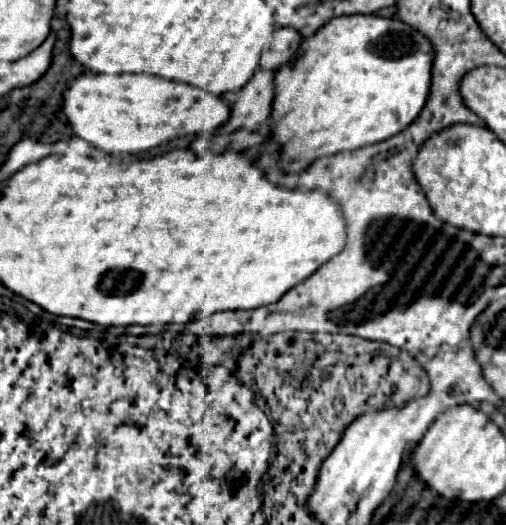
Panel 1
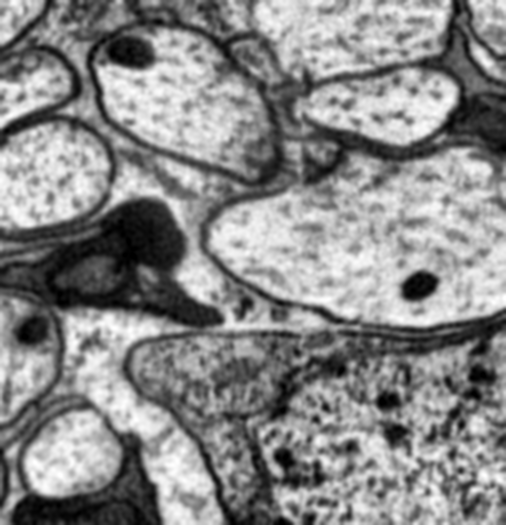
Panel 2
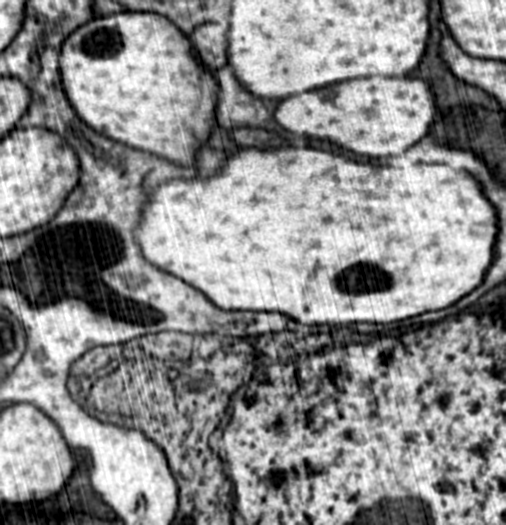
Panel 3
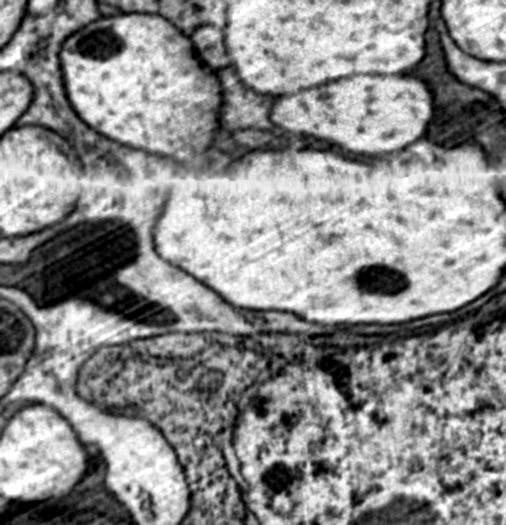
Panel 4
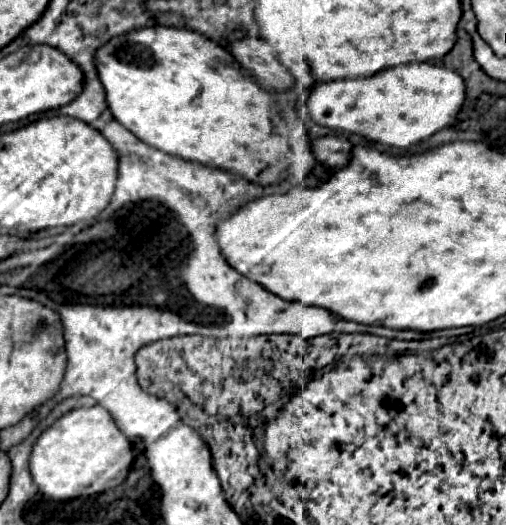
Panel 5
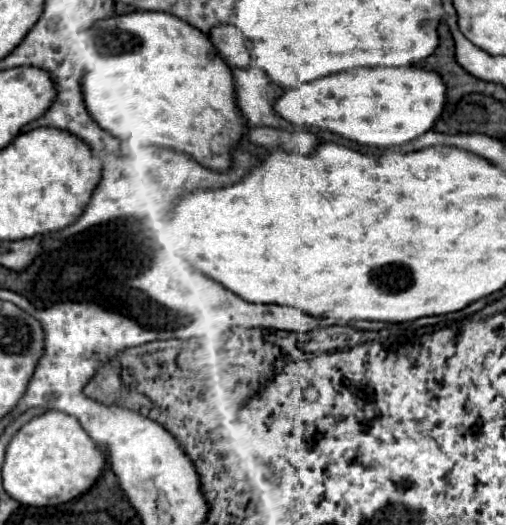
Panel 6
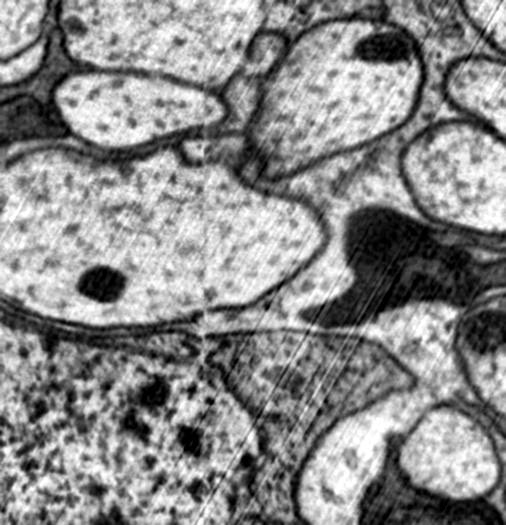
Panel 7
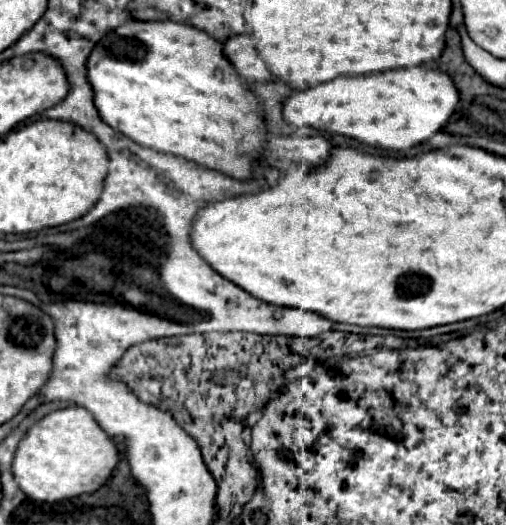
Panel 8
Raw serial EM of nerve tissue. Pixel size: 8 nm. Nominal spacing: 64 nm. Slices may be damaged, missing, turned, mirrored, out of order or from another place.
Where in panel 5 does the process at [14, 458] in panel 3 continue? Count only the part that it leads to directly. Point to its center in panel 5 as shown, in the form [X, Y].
[83, 454]

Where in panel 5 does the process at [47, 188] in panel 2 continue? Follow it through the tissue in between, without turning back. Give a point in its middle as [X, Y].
[55, 173]

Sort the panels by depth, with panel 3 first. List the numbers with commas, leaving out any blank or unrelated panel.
3, 4, 1, 6, 7, 8, 2, 5

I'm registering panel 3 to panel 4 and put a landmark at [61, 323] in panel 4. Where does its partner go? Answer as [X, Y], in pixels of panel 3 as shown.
[56, 323]

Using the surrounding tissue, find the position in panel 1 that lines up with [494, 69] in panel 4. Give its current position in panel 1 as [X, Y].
[6, 69]

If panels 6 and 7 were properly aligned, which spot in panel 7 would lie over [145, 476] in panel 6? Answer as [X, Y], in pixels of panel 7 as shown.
[362, 471]

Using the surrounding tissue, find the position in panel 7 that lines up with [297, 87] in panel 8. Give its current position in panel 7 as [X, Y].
[208, 87]

